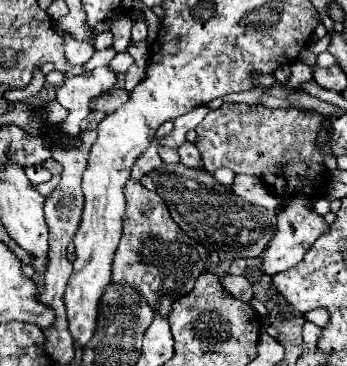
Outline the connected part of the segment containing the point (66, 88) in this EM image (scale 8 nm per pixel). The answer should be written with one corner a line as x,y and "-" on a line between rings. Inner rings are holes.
94,68
92,72
82,72
68,78
56,88
54,98
70,110
70,121
64,121
59,130
68,136
80,132
80,122
90,114
90,104
104,92
112,90
116,84
116,74
110,68

